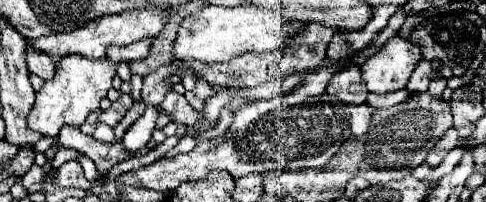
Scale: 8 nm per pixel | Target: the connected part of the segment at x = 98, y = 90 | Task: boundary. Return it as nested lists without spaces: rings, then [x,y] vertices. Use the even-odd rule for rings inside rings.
[[[77,54],[65,56],[59,62],[55,78],[45,82],[45,86],[37,92],[37,100],[27,118],[27,126],[45,138],[57,138],[63,126],[79,128],[87,120],[87,116],[99,108],[101,98],[107,96],[107,90],[111,88],[111,80],[117,74],[115,70],[117,70],[117,62],[109,58],[87,60]]]

